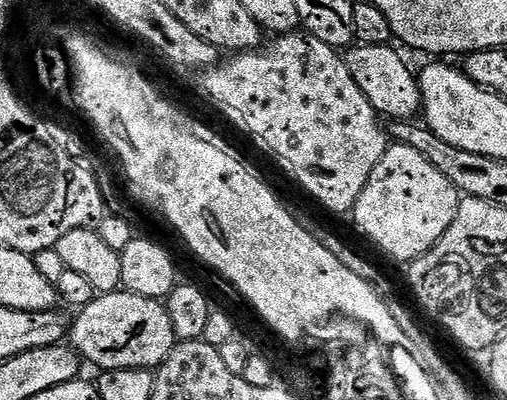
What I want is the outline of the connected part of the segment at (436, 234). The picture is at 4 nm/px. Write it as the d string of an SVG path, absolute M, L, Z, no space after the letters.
M393 143L382 154L378 166L374 166L374 174L366 182L362 194L356 200L356 207L352 209L351 219L356 219L356 224L385 252L388 256L393 256L396 260L405 260L411 262L417 260L419 256L424 256L430 249L446 234L446 230L454 222L458 214L458 206L462 199L462 194L418 150L414 150L405 144Z

